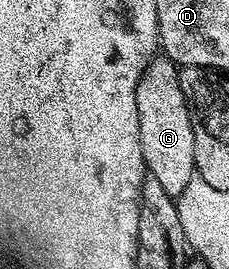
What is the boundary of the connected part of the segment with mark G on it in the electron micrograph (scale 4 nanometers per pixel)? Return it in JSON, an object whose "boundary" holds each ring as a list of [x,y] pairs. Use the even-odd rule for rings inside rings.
{"boundary":[[[163,54],[153,56],[136,84],[136,101],[144,167],[150,173],[151,179],[166,190],[166,194],[179,198],[186,186],[190,186],[197,170],[194,158],[194,126],[186,94],[182,94],[180,68],[173,60]]]}

